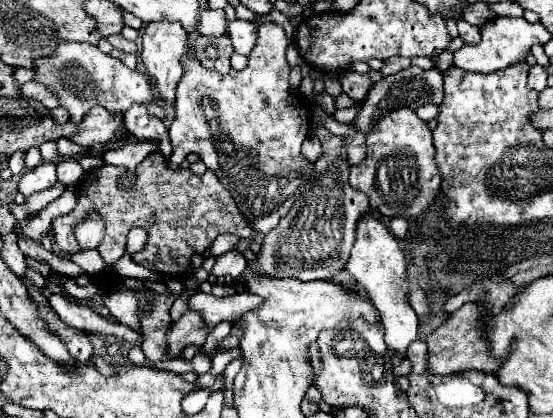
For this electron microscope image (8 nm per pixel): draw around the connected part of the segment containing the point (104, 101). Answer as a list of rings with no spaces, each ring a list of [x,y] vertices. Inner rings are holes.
[[[63,44],[51,58],[35,60],[35,72],[37,82],[43,82],[45,86],[51,86],[51,90],[55,90],[59,104],[71,112],[73,122],[81,122],[83,114],[87,114],[91,106],[103,106],[111,114],[124,116],[127,108],[131,108],[133,104],[147,106],[159,102],[147,74],[129,70],[121,60],[103,54],[93,44]]]

